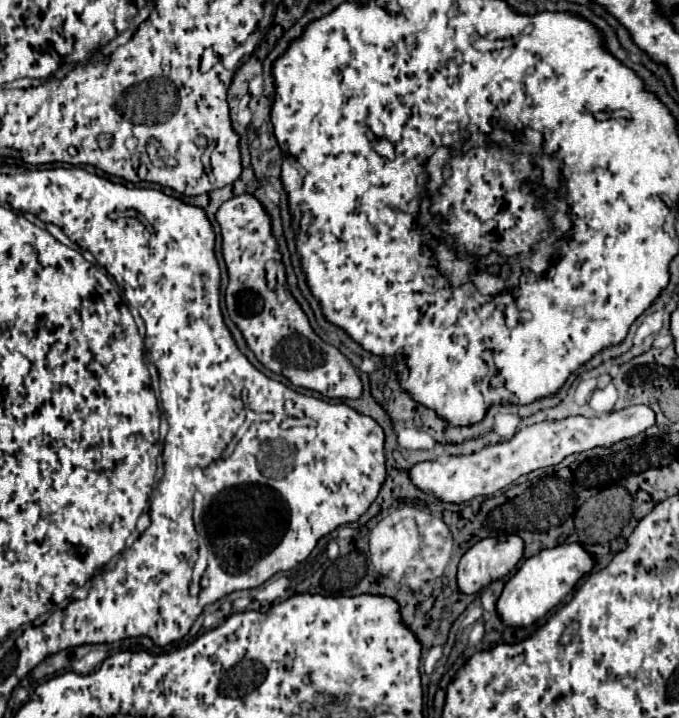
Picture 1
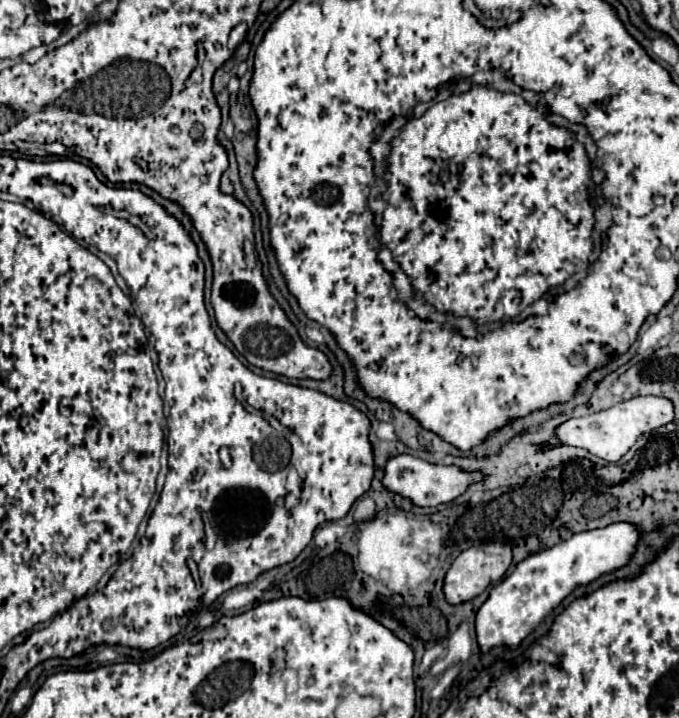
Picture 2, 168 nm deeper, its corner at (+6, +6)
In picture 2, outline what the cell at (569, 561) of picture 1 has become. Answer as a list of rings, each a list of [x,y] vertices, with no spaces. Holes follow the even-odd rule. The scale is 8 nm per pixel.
[[[619,522],[607,528],[573,534],[569,540],[521,560],[509,578],[505,576],[491,588],[489,598],[477,612],[477,640],[481,650],[487,652],[493,646],[519,646],[521,640],[531,634],[539,622],[573,592],[575,586],[589,584],[597,576],[627,564],[635,550],[637,538],[639,534],[635,526]]]

